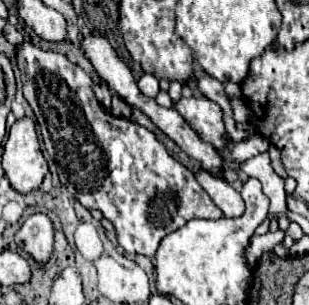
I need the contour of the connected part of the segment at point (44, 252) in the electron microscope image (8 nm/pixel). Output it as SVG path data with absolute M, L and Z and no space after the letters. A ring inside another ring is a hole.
M32 214L22 224L22 228L16 232L16 244L32 254L38 262L46 262L52 254L52 242L54 242L54 228L48 214Z

